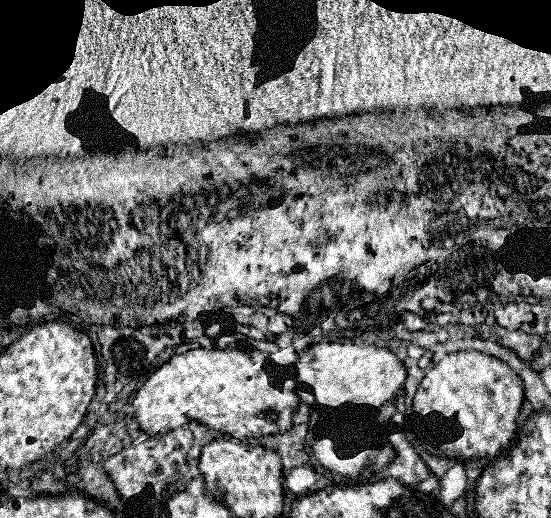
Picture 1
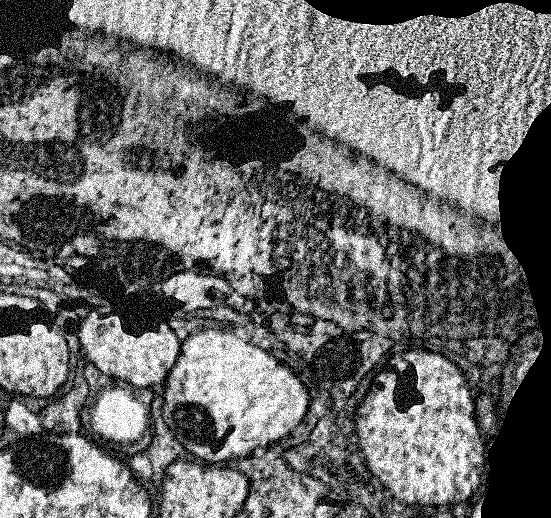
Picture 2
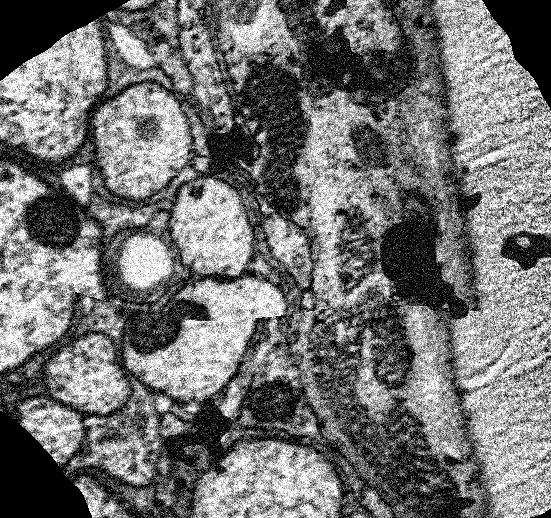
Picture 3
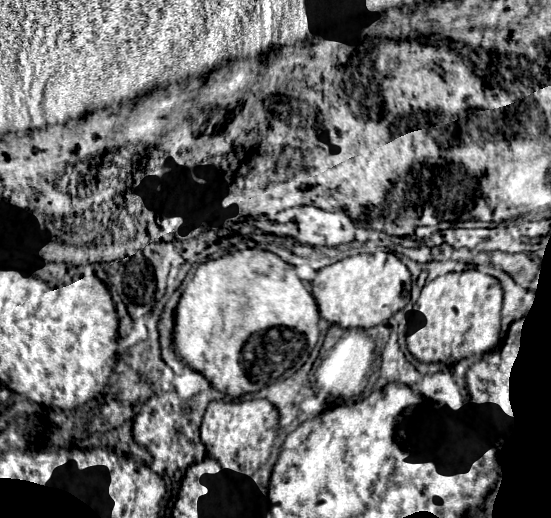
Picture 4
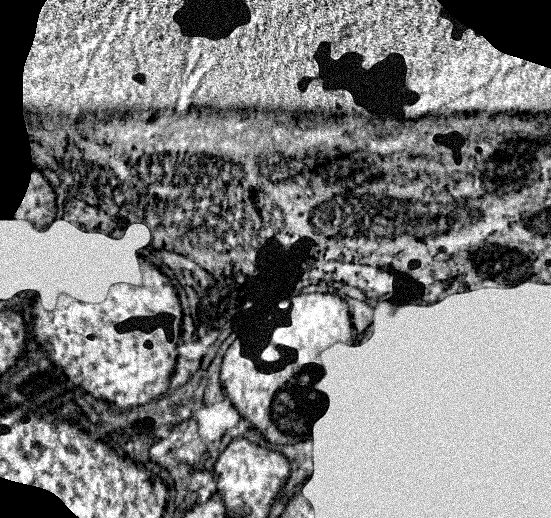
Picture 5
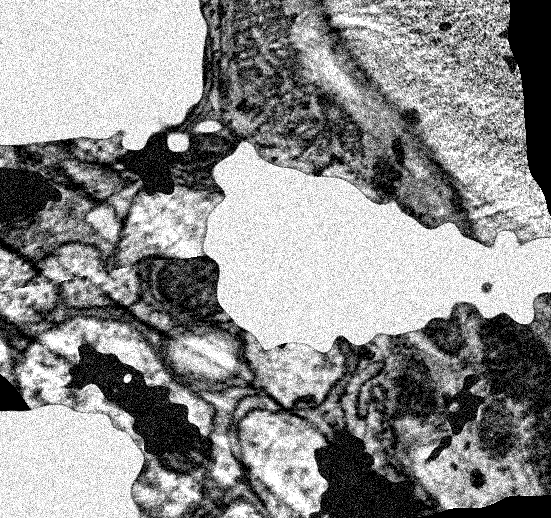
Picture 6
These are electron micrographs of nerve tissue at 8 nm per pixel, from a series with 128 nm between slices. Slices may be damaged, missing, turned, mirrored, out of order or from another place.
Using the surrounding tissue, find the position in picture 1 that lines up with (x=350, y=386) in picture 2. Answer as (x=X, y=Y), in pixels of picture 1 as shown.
(x=116, y=375)

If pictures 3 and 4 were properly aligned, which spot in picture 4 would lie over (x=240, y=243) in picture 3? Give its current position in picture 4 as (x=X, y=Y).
(x=332, y=279)

